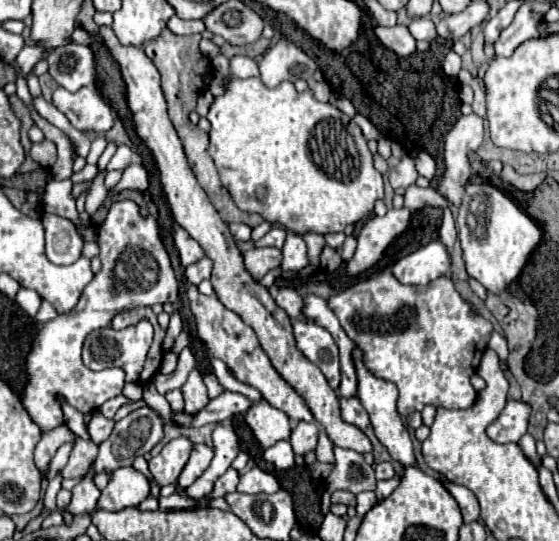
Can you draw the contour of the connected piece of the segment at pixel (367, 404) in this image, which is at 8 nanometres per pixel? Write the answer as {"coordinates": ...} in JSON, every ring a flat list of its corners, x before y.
{"coordinates":[[352,349,352,359,356,361,356,375,358,375,358,399,364,405,364,409,370,415,370,423,374,427,376,437,380,439,380,443,388,449,388,453,392,455,392,459,400,461,404,467,406,465,414,465,414,453,412,453,412,443,410,443,410,435,396,411,396,399,398,399,398,389,396,385,392,385,392,381,384,381,380,377,376,377,374,373,368,373,368,367,364,365,364,353,360,353,360,349]]}

